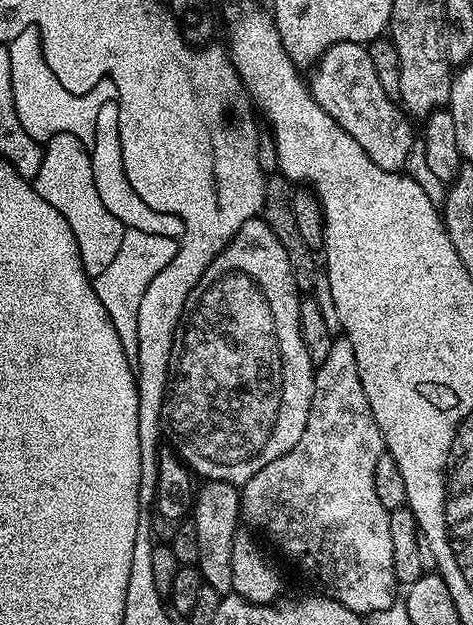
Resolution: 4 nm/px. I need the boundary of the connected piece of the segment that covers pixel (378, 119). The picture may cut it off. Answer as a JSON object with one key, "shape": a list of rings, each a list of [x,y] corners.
{"shape":[[[361,42],[333,44],[321,55],[314,70],[315,75],[309,78],[309,89],[317,104],[321,104],[321,108],[325,108],[325,112],[361,144],[365,156],[369,156],[377,168],[402,171],[411,161],[417,130],[411,127],[412,119],[402,105],[381,88],[367,46]]]}

